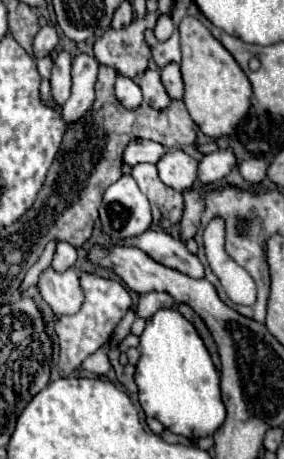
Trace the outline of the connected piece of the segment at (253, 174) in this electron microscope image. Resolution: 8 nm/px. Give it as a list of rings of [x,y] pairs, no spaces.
[[[250,158],[250,160],[244,160],[244,162],[238,164],[238,170],[240,170],[242,178],[250,184],[262,182],[266,178],[266,168],[268,168],[268,164],[258,160],[258,158]]]

